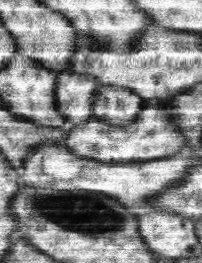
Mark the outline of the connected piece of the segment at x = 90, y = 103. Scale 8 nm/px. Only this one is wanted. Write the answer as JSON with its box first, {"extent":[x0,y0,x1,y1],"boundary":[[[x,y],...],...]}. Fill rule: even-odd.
{"extent":[57,71,102,126],"boundary":[[[72,71],[59,72],[57,81],[57,101],[69,126],[84,125],[95,119],[96,99],[102,87],[102,80],[96,75]]]}

